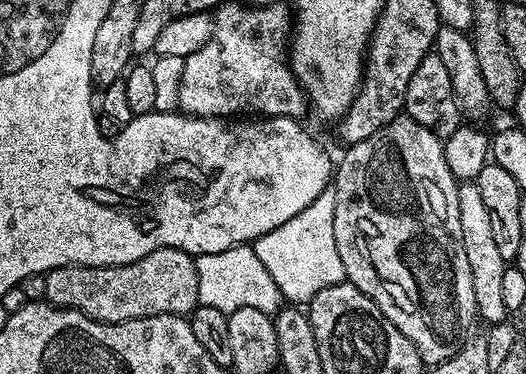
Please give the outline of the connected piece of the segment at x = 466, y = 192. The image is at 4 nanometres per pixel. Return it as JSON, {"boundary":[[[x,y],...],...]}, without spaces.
{"boundary":[[[462,181],[458,183],[458,204],[460,205],[460,233],[464,241],[464,254],[468,257],[468,269],[472,272],[472,293],[476,293],[476,309],[480,319],[486,325],[507,322],[508,312],[504,305],[504,269],[508,260],[500,257],[500,252],[492,234],[492,221],[488,218],[488,209],[480,197],[477,182]]]}

